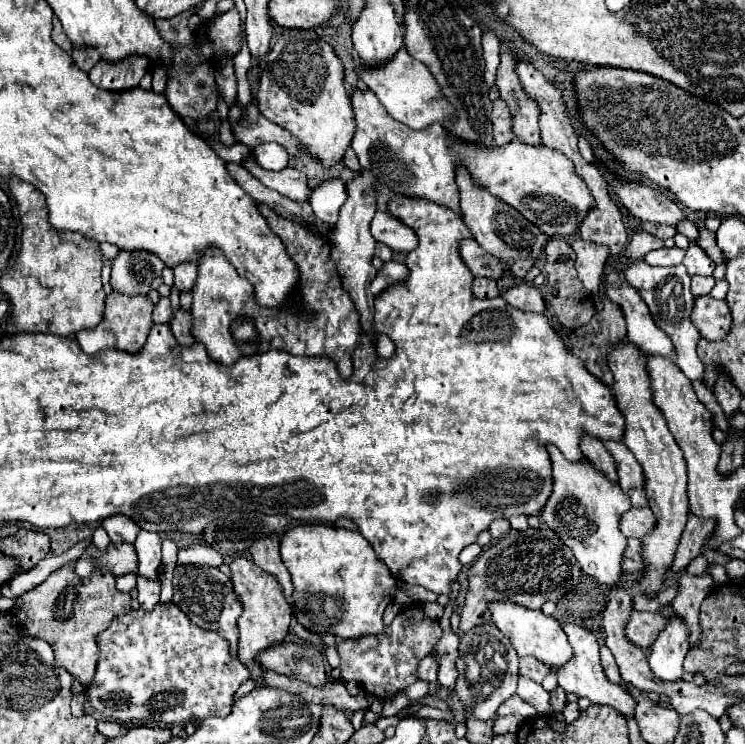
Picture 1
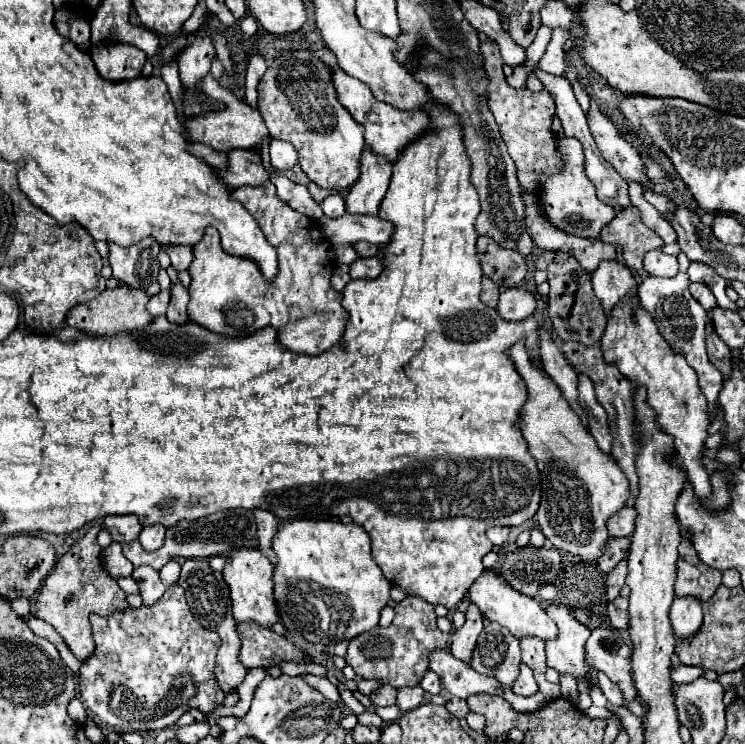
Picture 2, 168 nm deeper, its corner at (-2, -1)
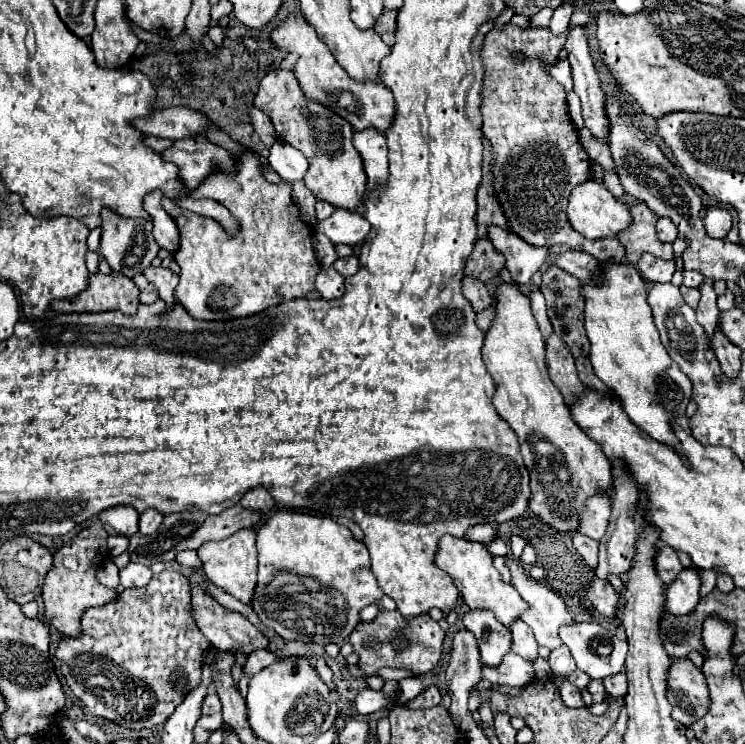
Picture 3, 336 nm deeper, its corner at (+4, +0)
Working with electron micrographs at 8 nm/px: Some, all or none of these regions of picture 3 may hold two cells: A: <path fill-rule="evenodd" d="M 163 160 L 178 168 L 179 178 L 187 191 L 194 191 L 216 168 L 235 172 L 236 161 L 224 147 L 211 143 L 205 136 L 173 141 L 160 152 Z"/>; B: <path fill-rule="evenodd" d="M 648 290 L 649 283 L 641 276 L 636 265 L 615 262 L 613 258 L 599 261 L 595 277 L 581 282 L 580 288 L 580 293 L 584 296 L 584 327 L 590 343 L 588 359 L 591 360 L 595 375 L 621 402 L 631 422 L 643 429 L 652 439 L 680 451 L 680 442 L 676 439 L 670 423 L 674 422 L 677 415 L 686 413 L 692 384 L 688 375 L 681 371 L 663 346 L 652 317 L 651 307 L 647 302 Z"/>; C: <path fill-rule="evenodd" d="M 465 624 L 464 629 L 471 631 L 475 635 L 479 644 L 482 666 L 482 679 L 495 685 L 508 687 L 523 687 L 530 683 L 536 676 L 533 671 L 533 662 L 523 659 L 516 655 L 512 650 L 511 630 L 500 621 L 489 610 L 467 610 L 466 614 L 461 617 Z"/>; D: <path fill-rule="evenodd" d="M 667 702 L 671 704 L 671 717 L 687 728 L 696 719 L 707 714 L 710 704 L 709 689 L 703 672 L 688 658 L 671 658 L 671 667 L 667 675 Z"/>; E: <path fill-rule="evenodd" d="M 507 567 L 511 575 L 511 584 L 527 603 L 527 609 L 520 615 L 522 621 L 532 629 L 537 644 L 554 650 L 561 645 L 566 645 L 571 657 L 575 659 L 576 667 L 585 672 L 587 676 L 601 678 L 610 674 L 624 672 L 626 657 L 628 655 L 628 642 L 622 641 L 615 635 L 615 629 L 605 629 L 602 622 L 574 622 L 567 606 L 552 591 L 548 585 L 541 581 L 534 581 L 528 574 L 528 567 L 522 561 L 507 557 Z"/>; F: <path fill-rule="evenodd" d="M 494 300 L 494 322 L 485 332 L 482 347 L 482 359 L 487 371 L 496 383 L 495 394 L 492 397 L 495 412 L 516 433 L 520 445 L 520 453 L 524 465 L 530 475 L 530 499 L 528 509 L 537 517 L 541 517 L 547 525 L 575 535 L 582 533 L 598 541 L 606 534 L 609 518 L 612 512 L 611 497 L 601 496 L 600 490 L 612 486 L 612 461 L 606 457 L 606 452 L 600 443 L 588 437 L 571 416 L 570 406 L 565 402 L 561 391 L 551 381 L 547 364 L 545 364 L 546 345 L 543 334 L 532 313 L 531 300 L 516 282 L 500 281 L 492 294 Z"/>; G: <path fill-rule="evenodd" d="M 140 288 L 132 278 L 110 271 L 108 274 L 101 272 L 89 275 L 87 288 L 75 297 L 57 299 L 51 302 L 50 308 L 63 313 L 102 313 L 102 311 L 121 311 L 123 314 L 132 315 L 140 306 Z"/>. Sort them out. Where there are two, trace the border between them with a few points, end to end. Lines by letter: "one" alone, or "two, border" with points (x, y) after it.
A: one
B: one
C: two, border (511, 650), (497, 665), (483, 665)
D: one
E: two, border (573, 622), (566, 623), (557, 631), (558, 638), (562, 644)
F: two, border (596, 494), (592, 494), (585, 501), (585, 509), (577, 519), (576, 531)
G: one

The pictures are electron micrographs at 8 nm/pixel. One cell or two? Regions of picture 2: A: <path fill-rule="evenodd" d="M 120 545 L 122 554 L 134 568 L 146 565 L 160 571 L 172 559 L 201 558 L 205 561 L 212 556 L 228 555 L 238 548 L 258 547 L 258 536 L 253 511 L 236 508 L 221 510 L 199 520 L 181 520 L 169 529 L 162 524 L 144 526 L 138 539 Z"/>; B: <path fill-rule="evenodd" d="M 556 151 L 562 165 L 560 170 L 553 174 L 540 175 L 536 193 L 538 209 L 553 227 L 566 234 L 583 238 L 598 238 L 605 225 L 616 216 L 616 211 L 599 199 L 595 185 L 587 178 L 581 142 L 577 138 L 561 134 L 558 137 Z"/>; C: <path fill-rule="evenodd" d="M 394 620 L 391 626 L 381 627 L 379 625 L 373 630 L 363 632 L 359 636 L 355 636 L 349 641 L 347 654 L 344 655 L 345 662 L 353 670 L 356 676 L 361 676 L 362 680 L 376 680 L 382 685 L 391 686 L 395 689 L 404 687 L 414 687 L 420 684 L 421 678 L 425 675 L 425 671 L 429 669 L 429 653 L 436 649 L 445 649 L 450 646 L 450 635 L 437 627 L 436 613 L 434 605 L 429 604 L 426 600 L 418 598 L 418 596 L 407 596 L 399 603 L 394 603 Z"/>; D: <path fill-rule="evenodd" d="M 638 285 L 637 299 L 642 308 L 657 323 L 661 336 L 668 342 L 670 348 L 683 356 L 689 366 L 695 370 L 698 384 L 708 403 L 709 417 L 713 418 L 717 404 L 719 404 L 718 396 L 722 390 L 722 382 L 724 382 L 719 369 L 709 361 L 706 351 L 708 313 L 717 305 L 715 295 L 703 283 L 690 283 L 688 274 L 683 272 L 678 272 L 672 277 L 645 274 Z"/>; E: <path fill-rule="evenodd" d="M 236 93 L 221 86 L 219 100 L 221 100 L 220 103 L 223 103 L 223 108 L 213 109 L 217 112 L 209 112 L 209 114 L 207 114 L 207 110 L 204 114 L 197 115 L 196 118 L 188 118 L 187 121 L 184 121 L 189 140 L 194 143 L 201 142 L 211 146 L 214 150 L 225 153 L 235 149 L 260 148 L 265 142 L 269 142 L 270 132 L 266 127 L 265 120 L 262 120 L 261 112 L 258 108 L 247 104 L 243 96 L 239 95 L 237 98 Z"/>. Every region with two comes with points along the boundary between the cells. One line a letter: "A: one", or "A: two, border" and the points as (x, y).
A: two, border (166, 529), (164, 541), (160, 547), (153, 551), (146, 551), (137, 541), (138, 539)
B: one
C: one
D: two, border (690, 283), (688, 291), (708, 312)
E: one

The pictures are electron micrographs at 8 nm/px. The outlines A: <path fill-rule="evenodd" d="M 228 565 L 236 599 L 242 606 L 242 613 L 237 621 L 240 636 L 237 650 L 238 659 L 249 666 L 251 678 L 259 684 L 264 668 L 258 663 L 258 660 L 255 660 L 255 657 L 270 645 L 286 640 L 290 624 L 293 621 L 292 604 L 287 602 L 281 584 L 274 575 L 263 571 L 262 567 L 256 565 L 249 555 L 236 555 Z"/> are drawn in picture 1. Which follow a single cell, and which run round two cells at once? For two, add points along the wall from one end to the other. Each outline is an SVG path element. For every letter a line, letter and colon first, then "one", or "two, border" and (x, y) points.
A: one

